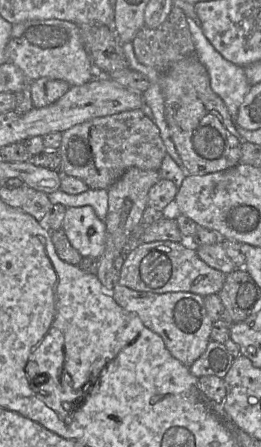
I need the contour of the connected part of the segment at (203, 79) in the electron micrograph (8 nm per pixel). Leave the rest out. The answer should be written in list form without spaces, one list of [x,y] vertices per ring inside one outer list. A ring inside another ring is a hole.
[[[191,55],[171,65],[161,73],[160,83],[164,97],[165,118],[184,171],[189,175],[206,175],[227,170],[239,164],[241,146],[245,140],[234,126],[223,100],[211,89],[209,74],[199,59]]]

